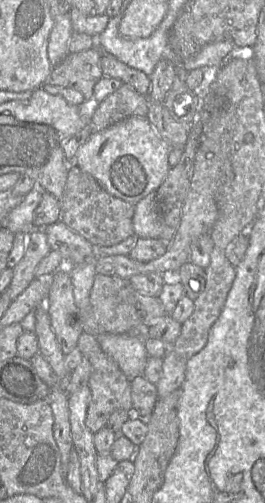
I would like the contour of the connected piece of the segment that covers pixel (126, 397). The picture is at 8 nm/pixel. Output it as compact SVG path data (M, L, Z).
M83 332L78 340L78 349L92 366L88 387L91 391L91 400L87 409L85 424L93 433L107 425L110 415L116 410L130 412L133 408L131 398L131 380L129 380L119 366L101 349L97 336Z

